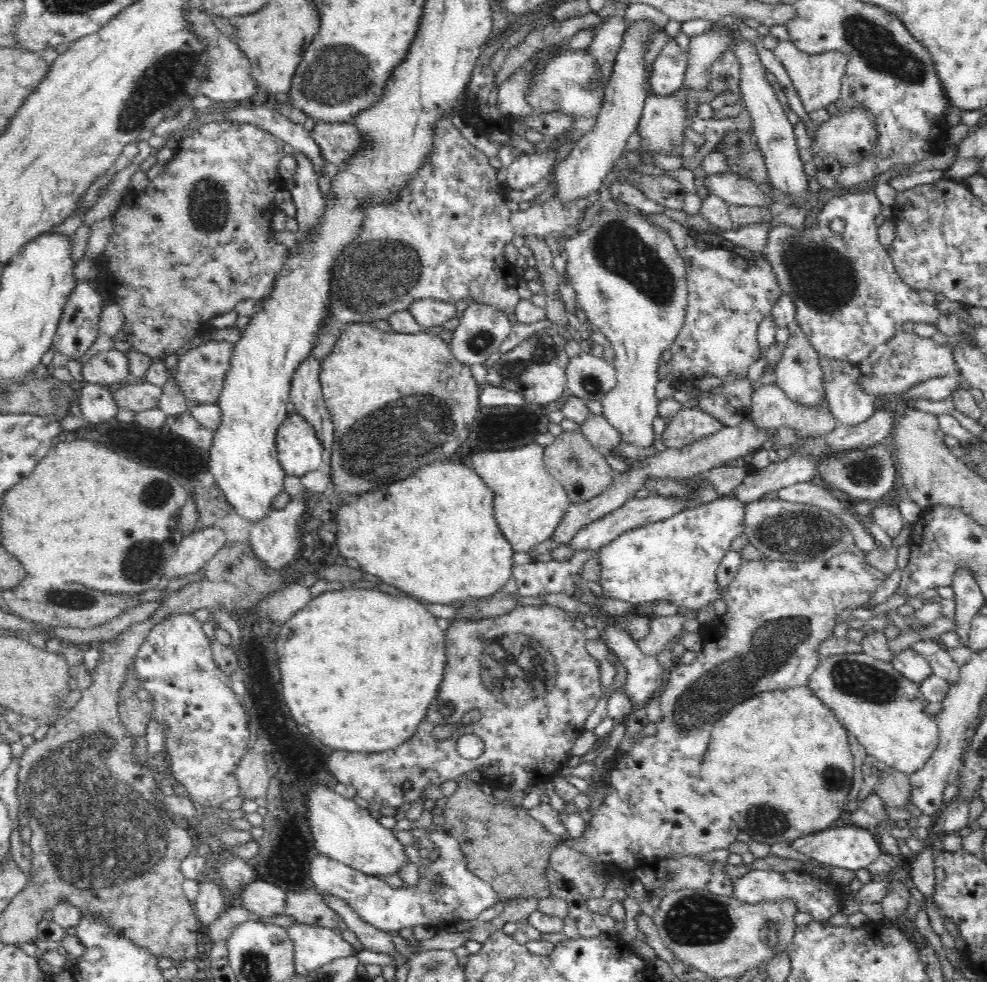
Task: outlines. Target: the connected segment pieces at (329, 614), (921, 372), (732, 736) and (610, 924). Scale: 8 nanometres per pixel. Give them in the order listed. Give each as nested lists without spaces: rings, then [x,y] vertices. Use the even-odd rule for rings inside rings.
[[[339,588],[334,591],[326,591],[312,600],[299,612],[288,617],[281,625],[277,640],[277,653],[279,669],[282,672],[282,684],[284,692],[281,692],[292,718],[308,726],[314,734],[314,738],[322,740],[330,751],[340,749],[350,752],[376,752],[386,749],[395,749],[399,744],[406,742],[418,728],[418,724],[424,720],[428,704],[436,698],[438,686],[442,682],[442,672],[446,662],[445,655],[445,626],[439,618],[432,615],[424,608],[424,603],[414,596],[391,595],[375,589]]]
[[[901,329],[881,352],[882,356],[873,365],[873,371],[862,376],[857,384],[868,397],[899,395],[924,380],[961,375],[949,346],[939,346],[931,338],[917,336],[914,332],[908,333]]]
[[[807,685],[785,691],[761,692],[760,695],[750,697],[748,700],[742,701],[742,704],[737,704],[734,708],[731,708],[726,716],[722,716],[714,724],[712,740],[710,740],[710,746],[708,746],[702,762],[700,762],[698,776],[702,778],[702,782],[706,782],[712,788],[714,796],[718,796],[726,804],[726,814],[730,816],[731,820],[734,820],[734,823],[739,827],[739,832],[746,833],[750,839],[758,842],[758,844],[768,844],[770,846],[785,840],[799,840],[830,826],[838,825],[840,818],[846,812],[846,799],[853,783],[854,770],[849,735],[847,730],[839,723],[835,714],[812,694]]]
[[[562,874],[560,882],[552,882],[551,895],[566,902],[568,910],[564,919],[564,937],[576,939],[608,939],[615,935],[616,919],[594,912],[588,906],[588,898],[582,895],[578,886]]]

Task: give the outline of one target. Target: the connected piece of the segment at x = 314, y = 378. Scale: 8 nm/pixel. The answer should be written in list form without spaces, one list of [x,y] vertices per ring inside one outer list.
[[[310,356],[302,364],[292,379],[289,401],[298,413],[314,429],[323,450],[323,461],[328,465],[332,458],[334,444],[334,423],[324,403],[322,386],[319,381],[318,359]]]

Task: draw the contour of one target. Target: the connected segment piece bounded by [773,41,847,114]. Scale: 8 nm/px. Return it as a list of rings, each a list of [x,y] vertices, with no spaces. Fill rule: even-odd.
[[[779,41],[773,53],[789,74],[795,90],[803,102],[806,114],[826,108],[832,101],[840,97],[841,80],[847,65],[847,57],[841,52],[828,51],[808,54],[796,48],[792,41]]]

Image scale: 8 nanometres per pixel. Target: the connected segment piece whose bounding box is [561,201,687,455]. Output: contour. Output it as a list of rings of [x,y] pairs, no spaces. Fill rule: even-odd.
[[[621,201],[610,204],[609,207],[605,208],[605,211],[600,211],[593,219],[592,225],[564,243],[564,252],[566,254],[565,267],[568,280],[565,281],[561,278],[561,281],[564,282],[564,284],[570,284],[570,286],[572,286],[574,292],[576,292],[576,302],[580,304],[580,308],[584,310],[588,320],[595,325],[595,329],[605,335],[615,352],[612,364],[617,371],[617,385],[615,386],[615,389],[608,392],[604,398],[602,398],[601,404],[604,407],[603,415],[607,418],[610,426],[619,432],[621,442],[623,444],[628,444],[628,446],[638,448],[642,455],[644,454],[644,449],[650,448],[650,446],[654,444],[654,426],[652,426],[652,422],[654,422],[654,418],[659,415],[660,402],[655,396],[656,384],[658,384],[657,370],[660,367],[659,360],[661,360],[662,352],[667,350],[667,348],[670,348],[675,337],[678,336],[680,330],[682,330],[682,324],[685,317],[685,308],[687,307],[686,263],[666,232],[650,226],[645,220],[641,219],[641,215],[638,215],[638,212],[635,212],[635,210],[629,212],[627,205]]]

